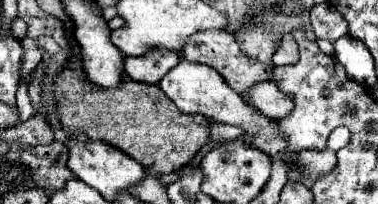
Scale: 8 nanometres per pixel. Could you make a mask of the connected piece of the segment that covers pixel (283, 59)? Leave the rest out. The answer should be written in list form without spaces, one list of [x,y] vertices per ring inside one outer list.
[[[285,37],[283,39],[283,45],[277,49],[277,53],[273,55],[273,65],[291,65],[299,59],[299,53],[297,53],[297,45],[291,37]]]

